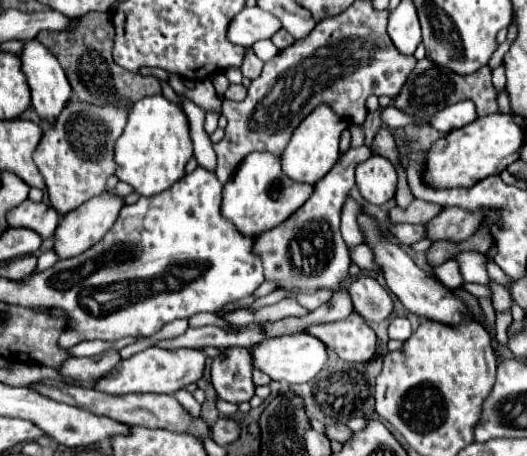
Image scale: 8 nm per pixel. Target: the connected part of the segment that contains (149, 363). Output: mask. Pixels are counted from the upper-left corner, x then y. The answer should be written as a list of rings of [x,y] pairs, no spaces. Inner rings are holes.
[[[148,347],[132,355],[130,359],[120,361],[104,379],[98,379],[94,389],[104,391],[108,395],[128,395],[128,393],[174,393],[188,383],[196,383],[202,377],[206,355],[198,349],[178,349],[166,351],[158,347]]]

